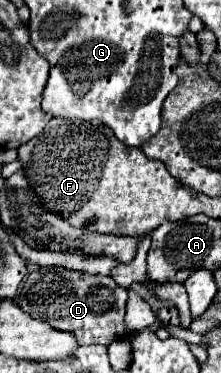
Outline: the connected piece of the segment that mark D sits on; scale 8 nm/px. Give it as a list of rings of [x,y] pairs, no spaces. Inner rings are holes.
[[[65,267],[35,269],[25,277],[21,293],[17,297],[17,303],[25,313],[33,315],[33,319],[45,321],[47,325],[59,331],[73,333],[79,345],[93,345],[93,343],[109,345],[115,339],[123,339],[125,301],[127,301],[127,291],[119,287],[111,277],[89,275]]]

